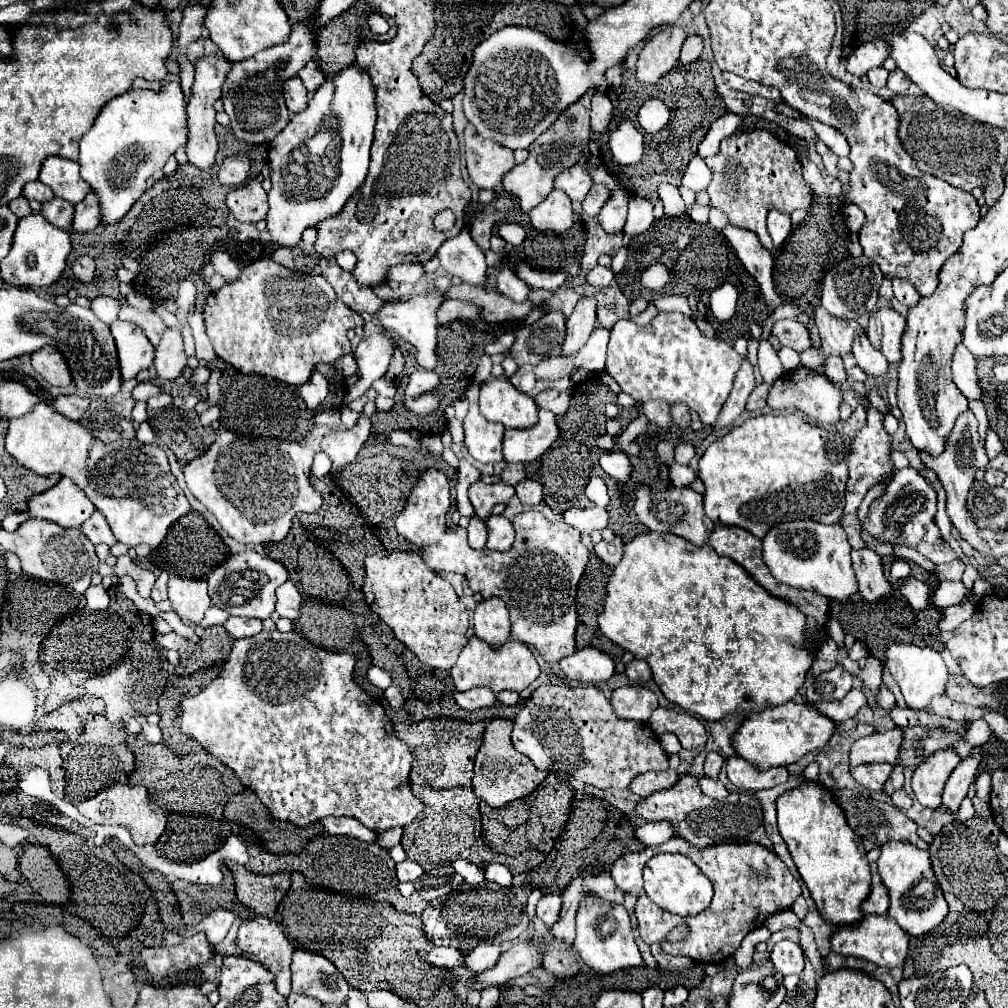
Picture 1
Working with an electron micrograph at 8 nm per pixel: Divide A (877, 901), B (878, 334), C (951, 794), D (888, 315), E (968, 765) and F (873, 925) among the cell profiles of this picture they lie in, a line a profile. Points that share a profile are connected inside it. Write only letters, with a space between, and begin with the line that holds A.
A
B D
C E
F

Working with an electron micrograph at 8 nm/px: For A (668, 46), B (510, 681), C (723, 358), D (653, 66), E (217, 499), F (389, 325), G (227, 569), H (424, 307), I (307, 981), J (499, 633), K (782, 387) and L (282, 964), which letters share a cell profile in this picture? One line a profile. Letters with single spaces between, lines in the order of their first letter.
A D
B
C
E
F H
G
I
J
K
L

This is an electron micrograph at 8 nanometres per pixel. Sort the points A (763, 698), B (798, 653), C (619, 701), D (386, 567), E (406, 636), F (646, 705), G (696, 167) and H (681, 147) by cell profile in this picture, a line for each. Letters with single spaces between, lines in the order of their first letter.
A B
C F
D E
G
H

